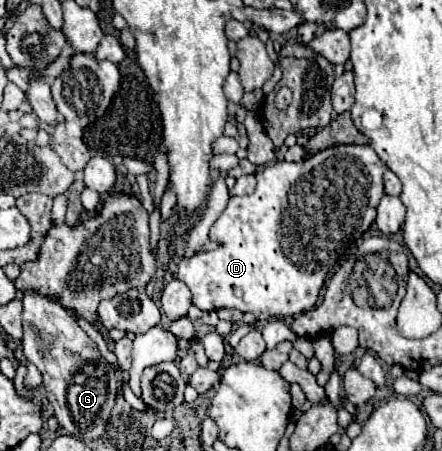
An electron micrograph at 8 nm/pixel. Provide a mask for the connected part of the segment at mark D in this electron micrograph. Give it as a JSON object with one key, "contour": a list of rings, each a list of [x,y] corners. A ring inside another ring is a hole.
{"contour":[[[340,145],[340,147],[330,147],[324,149],[312,157],[306,157],[304,161],[298,163],[288,163],[288,161],[276,161],[276,163],[268,163],[266,167],[256,171],[256,189],[252,195],[244,195],[244,197],[232,197],[226,205],[226,209],[222,211],[222,215],[216,219],[216,223],[210,229],[210,239],[216,241],[220,247],[208,253],[198,253],[194,257],[184,257],[182,263],[178,265],[178,279],[184,281],[190,291],[192,291],[192,303],[202,309],[202,311],[214,311],[214,309],[238,309],[242,313],[254,313],[256,319],[260,323],[268,321],[270,317],[288,317],[288,315],[296,315],[302,311],[310,311],[316,305],[318,293],[324,285],[326,275],[330,273],[330,269],[336,265],[336,261],[340,259],[340,255],[344,255],[350,245],[362,237],[362,233],[374,223],[376,219],[376,207],[380,203],[380,199],[384,197],[384,185],[382,185],[382,175],[386,171],[386,163],[376,155],[376,151],[370,145]]]}

